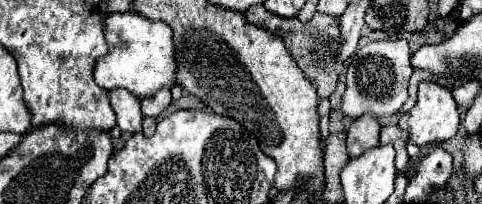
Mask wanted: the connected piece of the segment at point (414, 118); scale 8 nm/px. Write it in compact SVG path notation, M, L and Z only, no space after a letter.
M420 81L418 83L416 105L408 113L404 113L398 121L398 127L410 133L410 143L416 143L420 147L428 145L428 143L452 139L458 133L458 125L460 125L460 115L458 115L456 101L454 101L450 89L440 87L438 83L432 83L432 81Z

